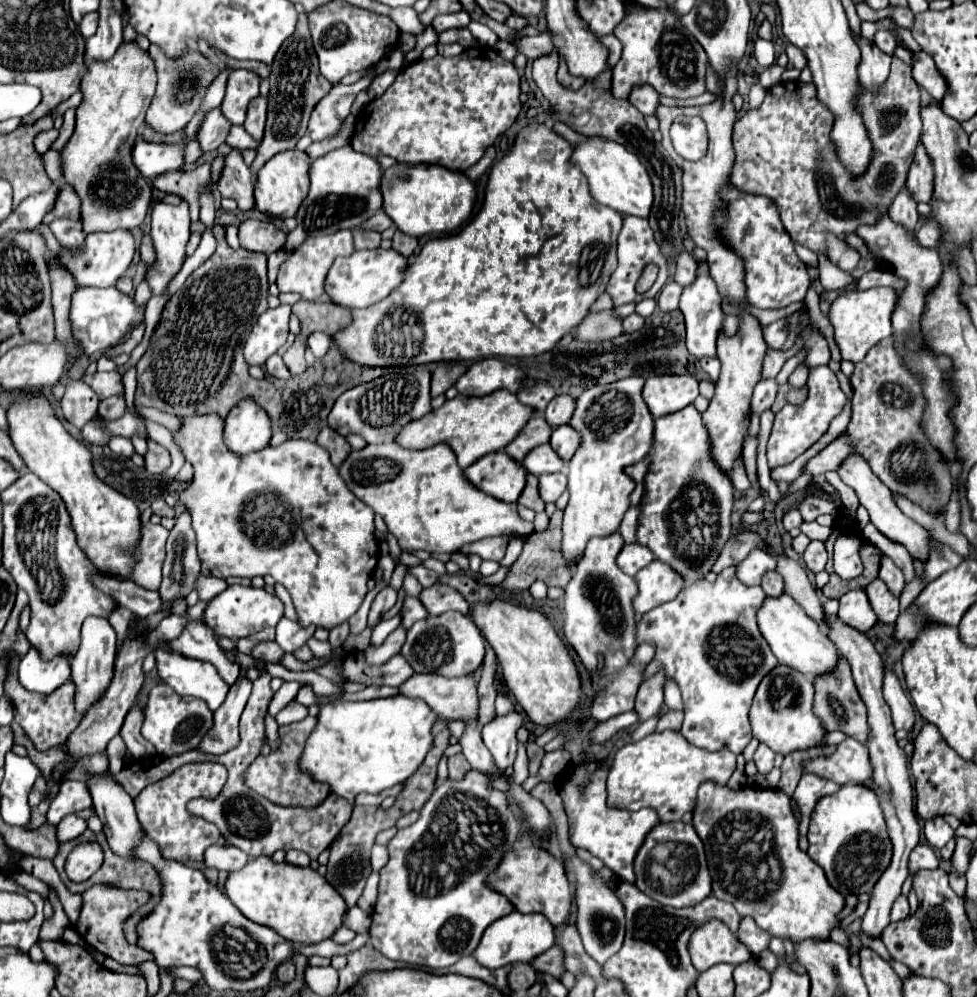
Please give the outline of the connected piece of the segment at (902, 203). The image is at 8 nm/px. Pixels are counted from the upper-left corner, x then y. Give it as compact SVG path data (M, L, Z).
M906 185L894 197L894 201L890 205L890 215L894 215L894 219L902 219L902 223L906 223L908 227L916 227L916 223L920 219L918 203Z

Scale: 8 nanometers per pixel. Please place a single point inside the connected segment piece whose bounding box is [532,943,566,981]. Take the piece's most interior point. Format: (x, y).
(552, 962)

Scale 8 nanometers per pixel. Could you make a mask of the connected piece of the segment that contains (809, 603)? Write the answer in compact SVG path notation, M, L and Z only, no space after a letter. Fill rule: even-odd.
M774 553L774 555L776 555L776 571L784 579L786 593L790 597L794 597L794 601L806 611L806 615L810 619L814 619L816 623L820 623L820 627L824 627L826 625L826 613L822 609L822 603L818 599L816 589L810 585L808 577L806 577L804 567L798 561L786 557L784 553Z

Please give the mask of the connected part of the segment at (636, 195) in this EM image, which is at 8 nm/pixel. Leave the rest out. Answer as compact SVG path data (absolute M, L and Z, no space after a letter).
M594 135L574 147L570 161L582 169L582 173L588 179L590 193L598 203L608 205L614 211L620 211L624 215L648 217L652 207L652 183L650 183L646 167L626 147L610 139Z

